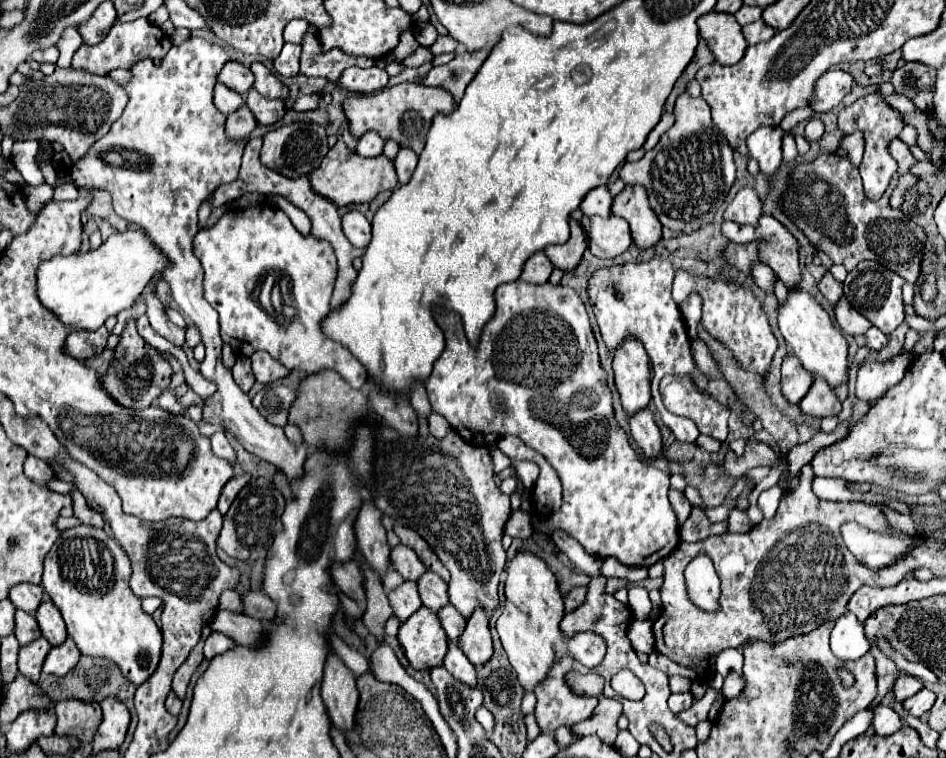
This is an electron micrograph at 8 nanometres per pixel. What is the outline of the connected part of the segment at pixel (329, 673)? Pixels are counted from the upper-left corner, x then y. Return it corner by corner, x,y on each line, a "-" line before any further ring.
328,653
324,665
324,681
320,689
328,717
334,727
348,731
354,727
354,713
358,707
358,689
352,671
336,653

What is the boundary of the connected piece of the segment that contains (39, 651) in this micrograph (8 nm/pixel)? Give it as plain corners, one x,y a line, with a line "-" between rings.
40,637
36,641
32,641
30,645
22,647
22,653
18,655
18,669
22,675
30,677
34,683
38,683
38,677
40,677
40,671
42,671
42,663
48,655
48,651
52,649
52,645

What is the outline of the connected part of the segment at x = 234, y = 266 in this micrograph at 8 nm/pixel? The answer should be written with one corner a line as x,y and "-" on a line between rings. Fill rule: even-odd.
248,207
226,211
220,221
208,229
200,229
194,237
194,255
198,255
202,269
204,269
204,299
218,311
220,315
220,337
224,343
230,343
238,355
250,357
254,351
266,351
276,361
280,361
286,369
304,371
308,375
318,373
322,369
336,371
344,381
350,383
354,389
362,389
366,381
364,367
360,361
340,343
328,339
322,333
322,319
330,313
330,295
336,281
336,257
332,247
326,241
318,241
312,235
302,237
296,227
290,223
288,215
276,207
-
270,271
278,271
286,275
286,299
290,303
292,317
286,323
276,323
274,317
264,313
254,301
254,287
258,287
260,277

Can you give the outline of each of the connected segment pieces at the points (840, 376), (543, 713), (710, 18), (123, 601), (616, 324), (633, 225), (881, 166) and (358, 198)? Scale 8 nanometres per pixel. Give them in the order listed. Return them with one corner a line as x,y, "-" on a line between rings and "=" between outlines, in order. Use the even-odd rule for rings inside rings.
802,289
788,291
788,299
784,303
778,303
778,327
786,339
786,345
802,361
806,371
824,377
830,387
836,387
848,379
848,343
842,337
840,329
834,327
822,305
810,293
=
562,659
562,661
556,661
552,667
550,667
550,677
546,677
546,681
542,681
542,685
538,685
538,689
534,689
534,695
538,699
536,703
536,719
538,719
538,725
544,733
554,733
558,727
572,727
574,723
580,723
584,719
588,719
598,703
598,697
576,697
564,683
564,675
566,671
570,669
580,669
580,663
574,661
574,659
=
718,11
702,15
698,19
698,33
708,43
718,63
734,65
744,57
746,39
742,27
732,15
=
78,525
62,531
46,555
42,587
60,609
68,635
82,655
106,657
120,667
126,679
142,685
158,667
162,633
154,619
142,611
140,597
132,593
128,585
130,573
130,559
104,529
-
60,549
64,549
64,567
=
650,259
646,263
624,263
606,269
598,269
592,273
588,281
588,299
592,303
596,321
600,325
602,339
608,349
616,349
624,341
626,335
638,337
652,363
652,401
660,411
663,423
671,429
675,439
681,442
694,442
700,435
695,423
688,418
672,415
658,391
658,383
664,375
678,375
678,377
694,377
698,383
698,373
692,353
690,353
690,337
680,315
678,305
674,303
670,291
674,281
674,267
666,259
=
626,185
612,203
612,215
624,217
630,223
630,235
636,247
648,249
662,237
662,225
652,213
646,189
642,185
=
874,93
874,95
866,95
866,97
858,99
850,107
844,107
838,113
838,127
846,135
854,133
856,129
864,131
864,137
866,137
866,153
864,153
864,159
860,163
860,177
862,177
862,185
864,185
866,197
872,199
872,201
878,201
882,197
882,193
886,191
892,175
896,173
896,161
888,153
888,143
894,137
898,137
898,133
902,131
902,127
904,127
902,117
898,115
898,111
894,111
890,105
886,105
880,99
878,93
=
338,141
328,151
322,165
316,171
312,171
310,183
312,183
312,189
316,189
320,197
334,201
336,207
346,207
352,203
354,205
370,203
372,199
376,199
378,193
392,191
398,185
398,177
394,173
394,163
386,155
366,159
366,157
360,157
358,153
352,153
342,141

